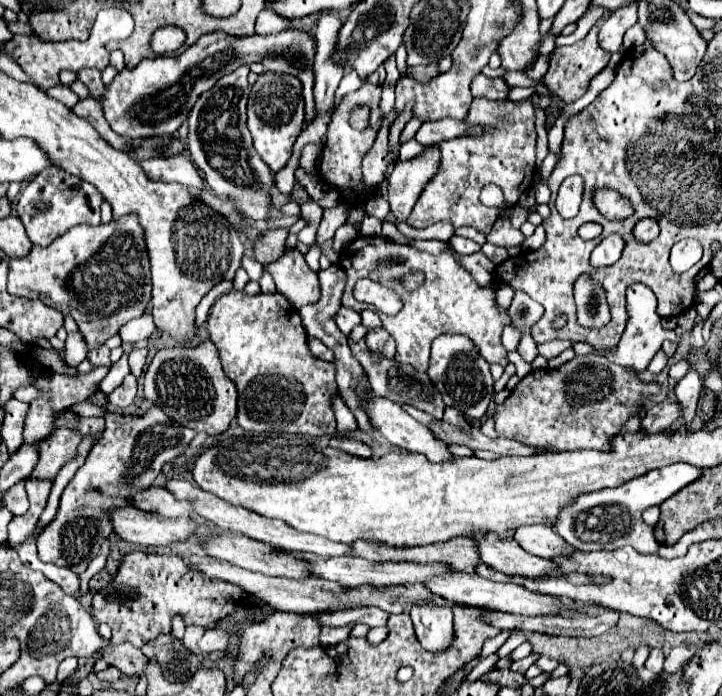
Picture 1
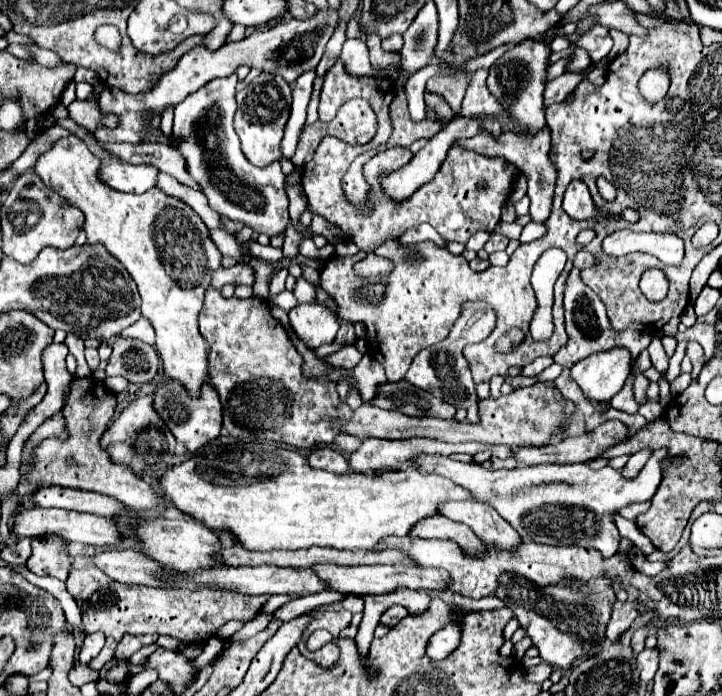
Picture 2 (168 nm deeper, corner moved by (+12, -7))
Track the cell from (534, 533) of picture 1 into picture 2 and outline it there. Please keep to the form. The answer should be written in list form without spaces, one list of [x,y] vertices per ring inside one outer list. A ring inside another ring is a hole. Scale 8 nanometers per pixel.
[[[456,501],[440,505],[440,515],[468,525],[486,545],[492,545],[498,551],[512,551],[522,543],[522,537],[516,533],[516,529],[488,503]]]

